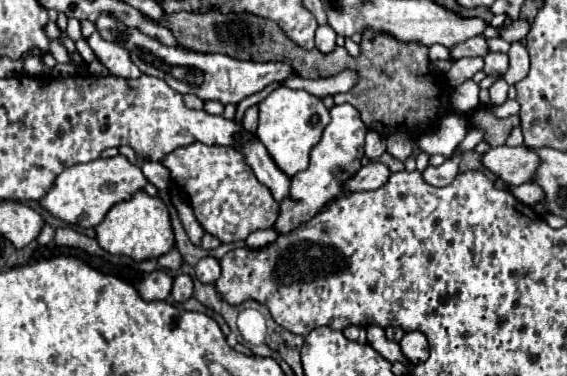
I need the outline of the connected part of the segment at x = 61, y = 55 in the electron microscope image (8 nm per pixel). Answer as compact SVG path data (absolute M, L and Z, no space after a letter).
M52 40L50 42L50 54L56 58L56 62L62 62L62 64L66 64L70 58L68 58L68 52L66 52L66 48L60 44L60 40Z

